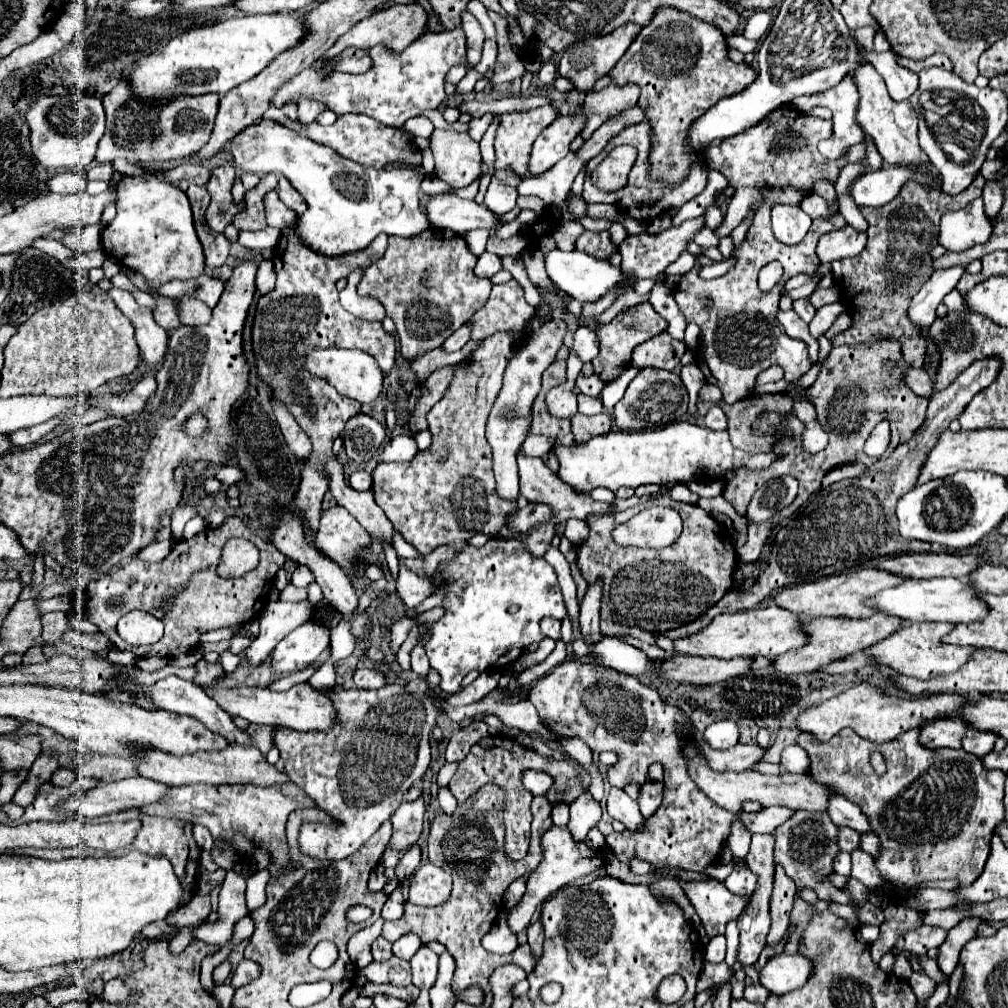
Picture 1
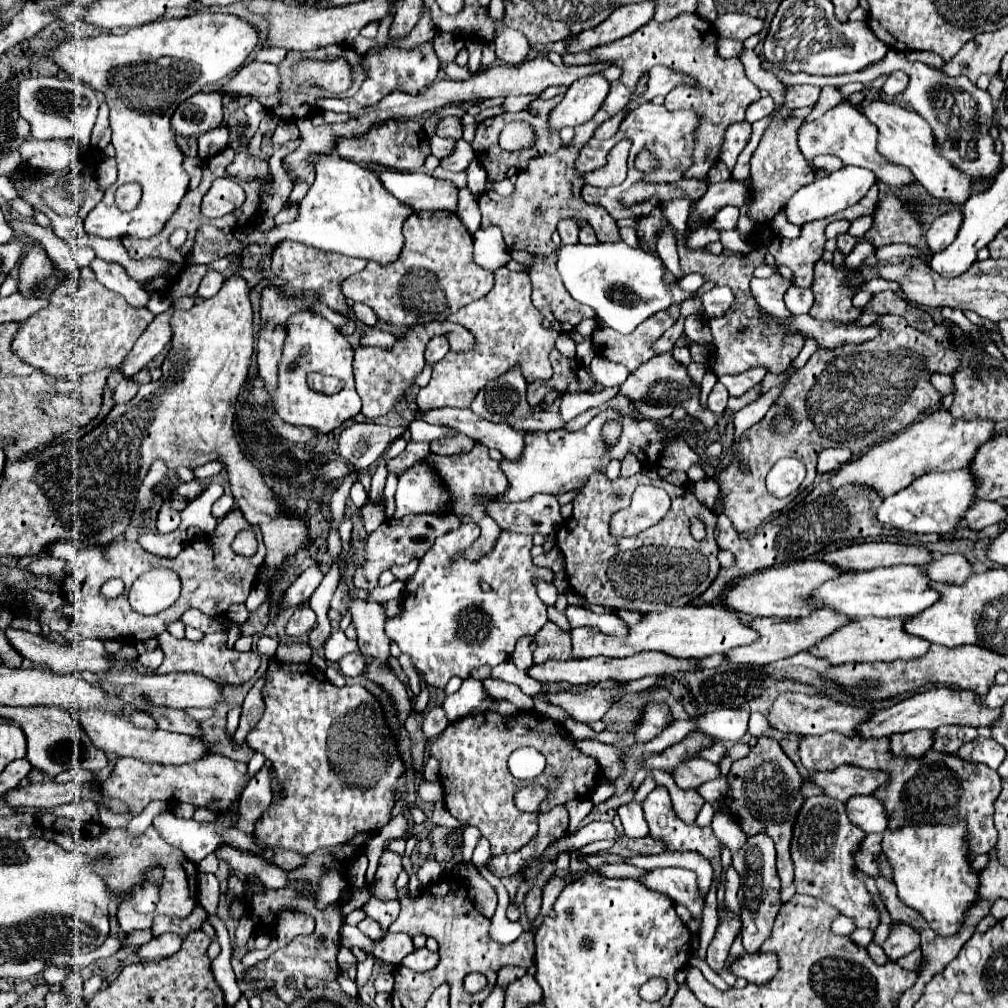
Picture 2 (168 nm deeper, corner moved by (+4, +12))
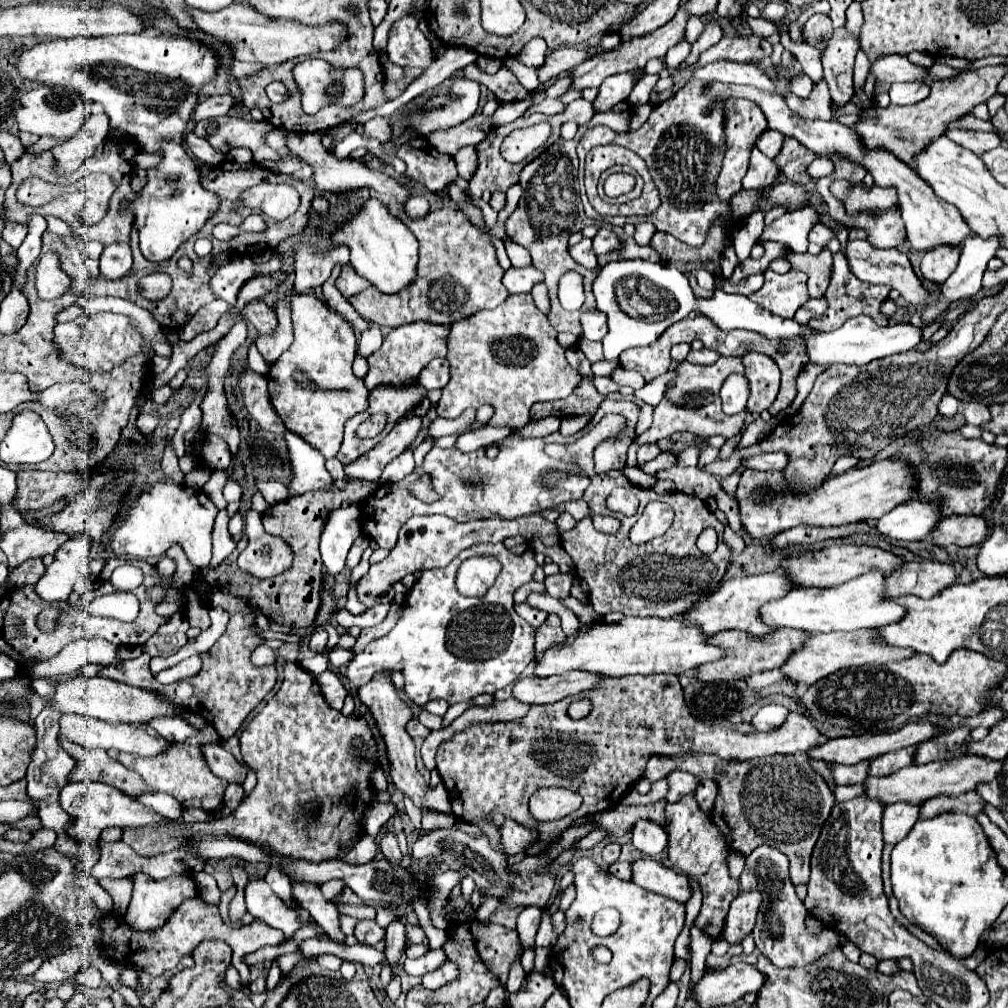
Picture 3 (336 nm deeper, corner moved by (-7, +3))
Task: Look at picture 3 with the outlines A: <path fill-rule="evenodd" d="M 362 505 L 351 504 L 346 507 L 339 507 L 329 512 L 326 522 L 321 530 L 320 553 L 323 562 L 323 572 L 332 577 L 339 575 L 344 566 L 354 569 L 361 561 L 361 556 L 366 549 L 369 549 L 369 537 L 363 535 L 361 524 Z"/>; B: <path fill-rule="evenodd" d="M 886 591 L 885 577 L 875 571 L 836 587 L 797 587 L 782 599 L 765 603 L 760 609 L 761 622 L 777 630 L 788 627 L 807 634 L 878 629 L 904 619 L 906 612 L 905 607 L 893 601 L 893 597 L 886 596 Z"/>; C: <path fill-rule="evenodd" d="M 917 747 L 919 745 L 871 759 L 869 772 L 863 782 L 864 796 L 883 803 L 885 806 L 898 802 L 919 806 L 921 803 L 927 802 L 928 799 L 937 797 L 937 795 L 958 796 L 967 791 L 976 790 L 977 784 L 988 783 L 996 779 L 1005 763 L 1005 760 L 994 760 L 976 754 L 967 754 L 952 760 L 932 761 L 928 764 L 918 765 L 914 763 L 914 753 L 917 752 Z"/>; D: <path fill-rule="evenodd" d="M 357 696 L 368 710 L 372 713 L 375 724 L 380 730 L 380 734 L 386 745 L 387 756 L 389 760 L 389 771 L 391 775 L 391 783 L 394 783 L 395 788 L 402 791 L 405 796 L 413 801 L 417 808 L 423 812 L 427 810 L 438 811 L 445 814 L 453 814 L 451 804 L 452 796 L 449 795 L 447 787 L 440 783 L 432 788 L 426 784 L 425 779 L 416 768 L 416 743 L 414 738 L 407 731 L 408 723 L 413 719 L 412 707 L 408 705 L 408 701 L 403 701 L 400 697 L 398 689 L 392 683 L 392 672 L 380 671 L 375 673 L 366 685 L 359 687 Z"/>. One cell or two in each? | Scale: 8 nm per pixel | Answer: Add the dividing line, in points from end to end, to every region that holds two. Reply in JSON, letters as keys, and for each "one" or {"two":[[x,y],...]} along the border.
{"A":{"two":[[362,534],[349,547],[345,555],[345,565]]},"B":"one","C":{"two":[[914,763],[889,774],[866,774]]},"D":"one"}

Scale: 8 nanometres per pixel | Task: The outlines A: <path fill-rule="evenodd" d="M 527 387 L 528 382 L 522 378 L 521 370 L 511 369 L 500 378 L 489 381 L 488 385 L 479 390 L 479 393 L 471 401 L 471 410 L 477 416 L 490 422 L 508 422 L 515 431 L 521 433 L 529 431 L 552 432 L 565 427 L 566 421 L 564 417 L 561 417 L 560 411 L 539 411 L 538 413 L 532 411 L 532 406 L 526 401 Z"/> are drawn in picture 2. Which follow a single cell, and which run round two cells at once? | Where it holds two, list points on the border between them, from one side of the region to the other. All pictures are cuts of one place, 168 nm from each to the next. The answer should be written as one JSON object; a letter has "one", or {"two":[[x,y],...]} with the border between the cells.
{"A":"one"}

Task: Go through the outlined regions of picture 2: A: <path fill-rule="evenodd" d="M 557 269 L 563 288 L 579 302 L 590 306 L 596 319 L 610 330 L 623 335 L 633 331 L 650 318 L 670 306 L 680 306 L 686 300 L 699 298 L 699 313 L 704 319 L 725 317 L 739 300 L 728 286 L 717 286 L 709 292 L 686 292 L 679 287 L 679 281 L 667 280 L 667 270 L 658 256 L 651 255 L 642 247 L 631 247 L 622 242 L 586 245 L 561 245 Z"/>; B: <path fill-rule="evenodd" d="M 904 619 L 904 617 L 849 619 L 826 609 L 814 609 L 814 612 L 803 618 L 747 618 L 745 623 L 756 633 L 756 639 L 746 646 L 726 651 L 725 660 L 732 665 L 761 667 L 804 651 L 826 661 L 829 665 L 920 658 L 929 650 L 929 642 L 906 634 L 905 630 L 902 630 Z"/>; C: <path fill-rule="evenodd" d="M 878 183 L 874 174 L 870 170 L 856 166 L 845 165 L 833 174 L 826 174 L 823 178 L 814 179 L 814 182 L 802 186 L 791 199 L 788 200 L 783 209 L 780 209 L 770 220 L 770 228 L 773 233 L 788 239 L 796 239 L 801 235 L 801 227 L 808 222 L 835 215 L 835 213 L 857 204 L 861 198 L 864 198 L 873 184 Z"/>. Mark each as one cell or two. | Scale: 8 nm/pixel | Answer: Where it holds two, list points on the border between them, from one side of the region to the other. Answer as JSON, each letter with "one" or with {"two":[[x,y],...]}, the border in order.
{"A":"one","B":{"two":[[850,620],[838,626],[805,650]]},"C":{"two":[[783,209],[785,218],[800,227]]}}

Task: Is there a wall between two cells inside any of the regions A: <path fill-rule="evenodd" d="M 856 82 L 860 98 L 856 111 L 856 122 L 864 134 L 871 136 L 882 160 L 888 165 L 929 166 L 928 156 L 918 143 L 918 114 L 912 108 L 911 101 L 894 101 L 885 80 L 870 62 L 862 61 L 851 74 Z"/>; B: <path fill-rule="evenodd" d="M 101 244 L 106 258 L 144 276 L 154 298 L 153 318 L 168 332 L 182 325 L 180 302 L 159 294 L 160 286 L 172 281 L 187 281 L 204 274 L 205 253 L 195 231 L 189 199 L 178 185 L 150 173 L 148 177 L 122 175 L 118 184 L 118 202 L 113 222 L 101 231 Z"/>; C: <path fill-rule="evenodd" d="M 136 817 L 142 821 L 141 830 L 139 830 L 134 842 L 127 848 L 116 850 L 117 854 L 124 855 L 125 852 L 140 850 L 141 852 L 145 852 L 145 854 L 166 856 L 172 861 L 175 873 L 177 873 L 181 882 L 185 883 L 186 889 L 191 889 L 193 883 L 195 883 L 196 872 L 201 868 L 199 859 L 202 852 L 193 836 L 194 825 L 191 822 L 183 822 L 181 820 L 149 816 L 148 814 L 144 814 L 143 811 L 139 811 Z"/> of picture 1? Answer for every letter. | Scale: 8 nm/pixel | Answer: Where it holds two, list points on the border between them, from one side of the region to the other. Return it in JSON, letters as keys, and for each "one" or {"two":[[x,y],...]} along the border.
{"A":"one","B":"one","C":"one"}

